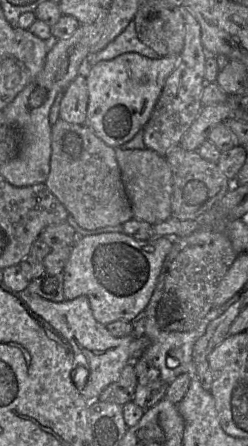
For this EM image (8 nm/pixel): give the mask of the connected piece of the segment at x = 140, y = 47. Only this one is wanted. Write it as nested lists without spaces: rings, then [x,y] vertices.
[[[135,23],[130,24],[104,49],[90,54],[85,59],[85,67],[95,64],[100,61],[114,59],[125,53],[137,53],[150,59],[158,59],[158,54],[150,47],[142,43],[135,29]]]

